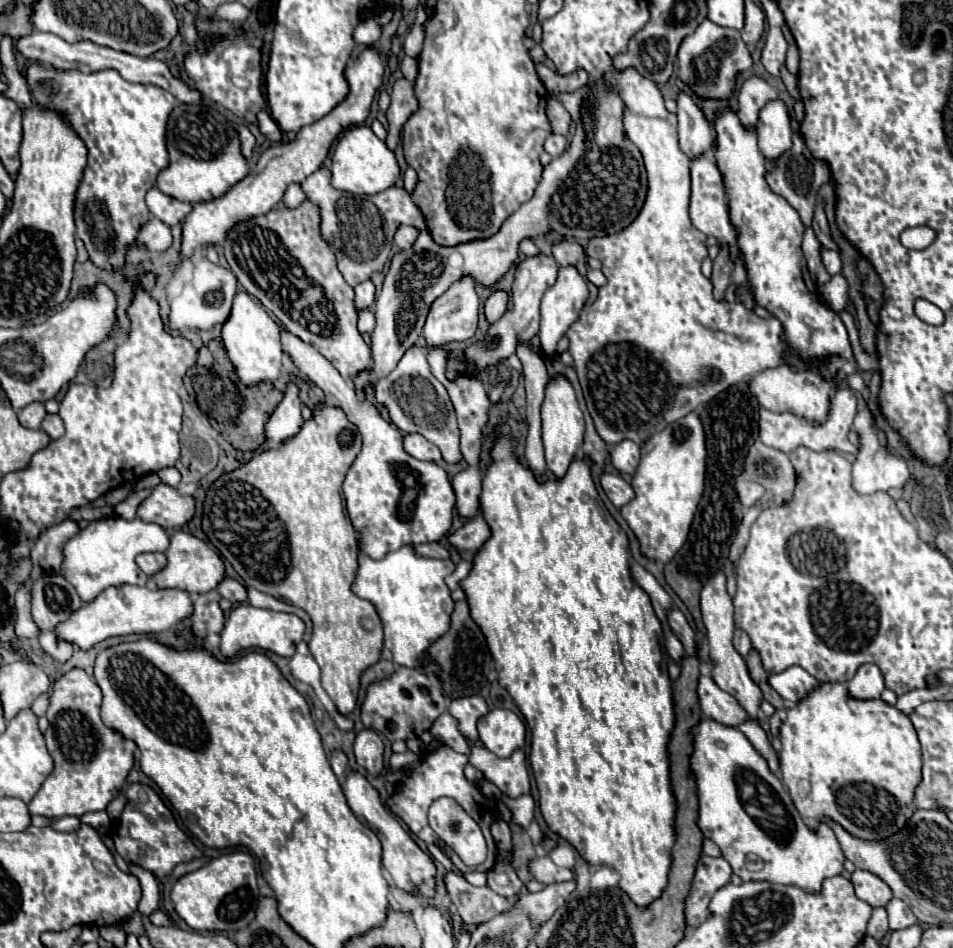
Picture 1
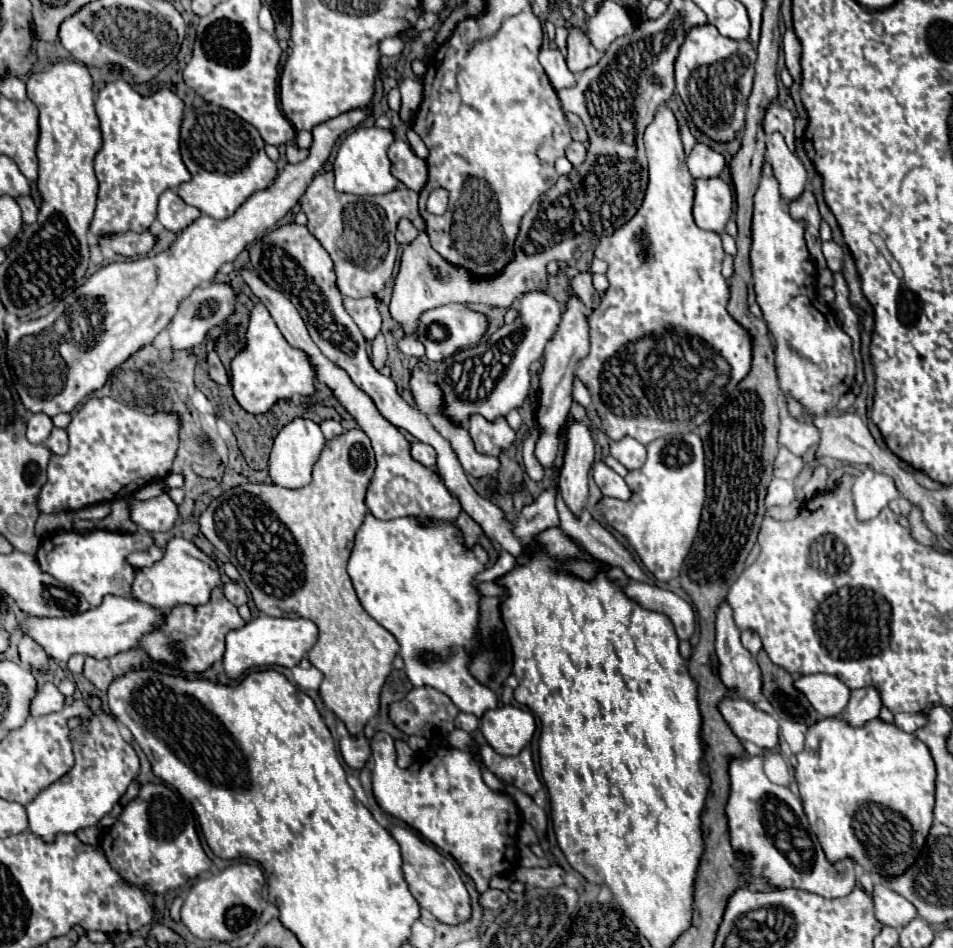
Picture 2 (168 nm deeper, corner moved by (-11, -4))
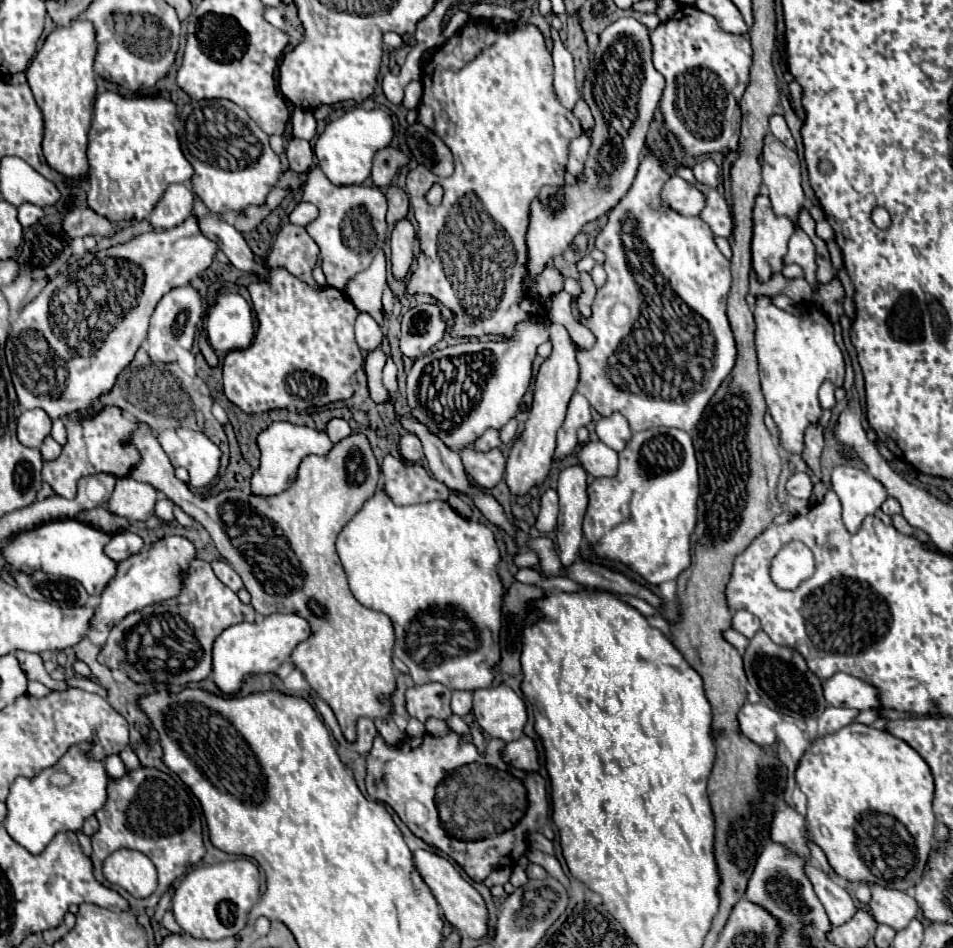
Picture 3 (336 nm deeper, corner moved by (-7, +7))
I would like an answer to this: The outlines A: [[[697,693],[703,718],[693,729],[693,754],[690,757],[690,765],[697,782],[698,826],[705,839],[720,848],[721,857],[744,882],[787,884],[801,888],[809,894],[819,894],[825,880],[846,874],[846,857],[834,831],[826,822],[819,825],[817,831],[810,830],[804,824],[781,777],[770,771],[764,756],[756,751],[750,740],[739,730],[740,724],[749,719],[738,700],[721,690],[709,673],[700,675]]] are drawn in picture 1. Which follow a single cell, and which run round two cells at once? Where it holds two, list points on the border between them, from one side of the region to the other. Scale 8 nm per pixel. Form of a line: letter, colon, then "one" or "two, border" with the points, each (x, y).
A: two, border (703, 717), (721, 723), (738, 728)

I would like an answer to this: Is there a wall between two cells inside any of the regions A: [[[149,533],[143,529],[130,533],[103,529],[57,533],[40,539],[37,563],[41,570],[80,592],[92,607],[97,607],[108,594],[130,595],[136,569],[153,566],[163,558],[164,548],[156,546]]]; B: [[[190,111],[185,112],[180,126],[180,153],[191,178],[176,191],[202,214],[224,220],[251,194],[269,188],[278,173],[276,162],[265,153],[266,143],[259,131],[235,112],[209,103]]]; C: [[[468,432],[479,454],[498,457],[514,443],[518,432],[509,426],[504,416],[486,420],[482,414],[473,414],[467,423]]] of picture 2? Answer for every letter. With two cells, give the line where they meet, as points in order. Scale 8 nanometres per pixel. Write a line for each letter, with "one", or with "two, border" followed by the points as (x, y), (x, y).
A: two, border (154, 545), (141, 551), (134, 551), (127, 558), (128, 562), (135, 569)
B: one
C: one

